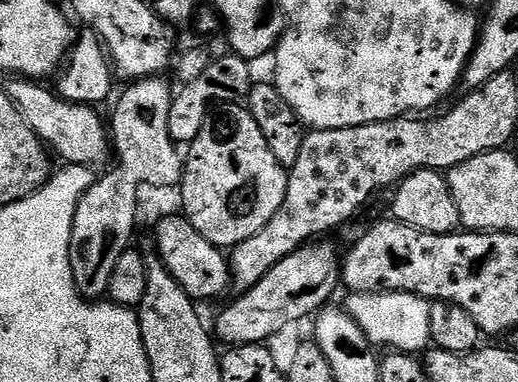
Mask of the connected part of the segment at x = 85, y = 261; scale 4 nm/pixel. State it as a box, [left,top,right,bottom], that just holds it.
[70,76,185,302]

